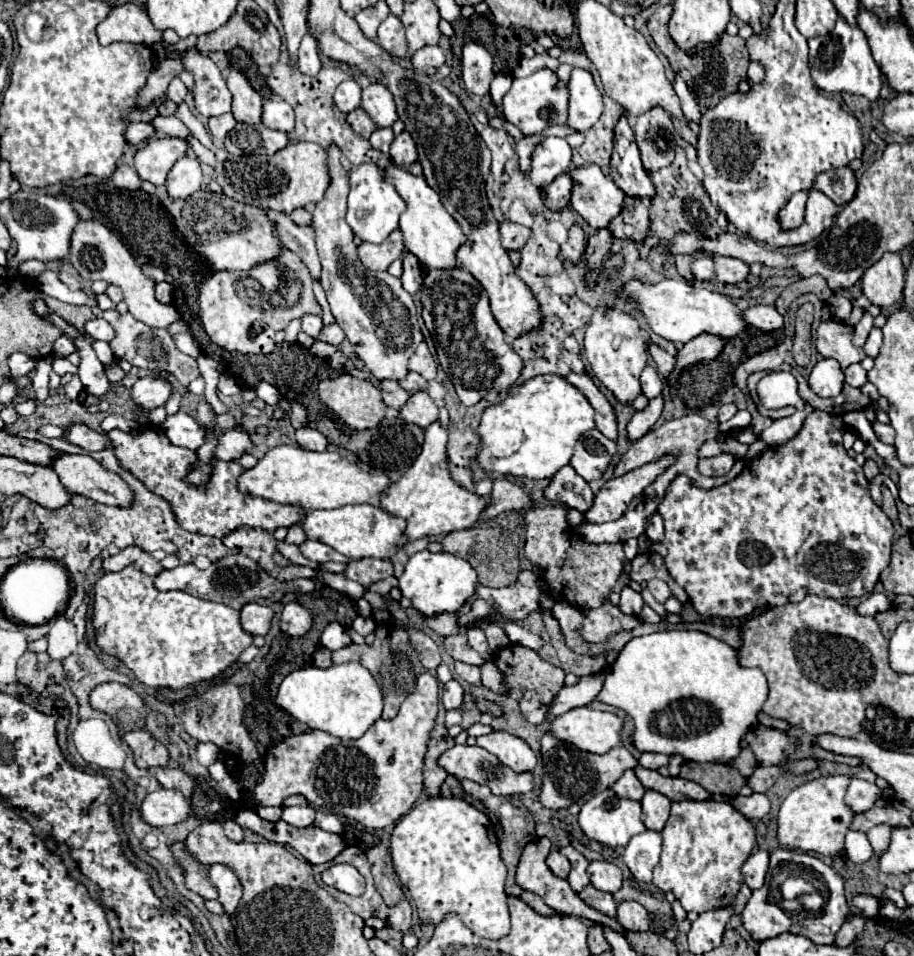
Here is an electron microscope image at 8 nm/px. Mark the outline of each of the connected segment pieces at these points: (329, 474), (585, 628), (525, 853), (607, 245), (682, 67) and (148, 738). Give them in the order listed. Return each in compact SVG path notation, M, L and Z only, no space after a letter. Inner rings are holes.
M300 446L270 448L256 466L244 470L238 478L238 490L246 496L260 496L278 504L314 508L340 508L346 504L380 504L380 494L390 486L386 474L368 474L356 464L344 460L338 452L310 452Z
M610 600L598 608L582 610L584 624L580 628L580 636L588 642L604 642L610 634L620 630L632 630L638 624L636 616L622 614L618 606Z
M540 838L540 840L536 840L536 842L526 844L526 846L522 848L522 856L520 856L518 870L516 870L516 884L518 884L522 890L530 890L530 892L538 894L538 896L540 896L540 898L550 906L550 908L554 908L558 914L584 916L584 918L588 918L588 920L592 920L592 922L606 924L606 926L610 926L612 930L616 930L616 932L622 934L624 928L620 926L620 922L618 922L616 918L608 918L608 916L600 914L598 910L592 910L590 906L586 906L586 904L582 902L582 898L580 898L580 896L570 888L570 884L568 884L566 880L556 878L556 876L552 874L552 870L550 870L548 864L546 864L546 856L550 854L550 850L552 850L552 844L550 844L548 838Z
M602 228L594 236L588 238L588 246L586 246L586 254L584 254L584 260L588 262L588 268L590 268L590 272L586 276L588 284L594 284L596 268L602 264L604 256L612 248L612 244L614 244L614 238L612 238L612 232L608 228Z
M670 4L662 6L656 10L656 14L650 16L648 20L648 32L652 34L656 46L660 48L660 52L668 58L670 66L674 68L674 72L686 82L688 90L692 92L692 96L696 98L696 102L704 108L712 108L716 106L722 98L726 98L728 94L738 92L738 84L742 80L746 80L746 70L750 64L748 58L748 50L746 50L746 42L740 36L730 36L730 34L722 34L720 44L712 46L712 44L700 44L696 48L696 58L688 56L686 52L682 52L676 42L672 40L672 36L668 34L668 20L670 20Z
M146 730L126 732L122 734L122 742L126 742L134 754L134 764L138 768L152 768L152 766L168 766L170 756L162 742L158 742Z

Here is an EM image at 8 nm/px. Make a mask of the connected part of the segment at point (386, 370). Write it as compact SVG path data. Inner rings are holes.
M328 146L326 152L330 184L324 198L312 212L312 228L316 230L316 246L322 260L320 284L328 296L336 322L344 330L354 352L366 364L366 370L372 372L378 380L402 380L408 374L410 356L424 340L416 320L416 304L412 294L402 288L400 278L394 278L388 272L366 270L358 260L354 234L344 222L346 196L350 190L348 172L340 164L342 154L338 146Z

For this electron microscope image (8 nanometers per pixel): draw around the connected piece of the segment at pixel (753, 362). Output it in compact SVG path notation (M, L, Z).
M796 300L792 306L790 306L790 310L788 310L788 314L784 316L784 320L786 322L790 322L790 324L786 324L786 340L780 344L780 346L774 346L774 348L770 348L770 350L766 350L766 352L762 352L762 354L756 354L756 356L752 356L752 358L748 358L746 362L742 362L736 370L734 370L734 384L744 392L744 388L746 388L746 378L752 374L752 372L768 372L768 370L776 371L784 362L788 362L788 364L792 364L792 368L796 368L796 362L794 362L794 358L792 358L792 336L794 336L794 312L796 312L796 308L800 306L798 304L800 300Z

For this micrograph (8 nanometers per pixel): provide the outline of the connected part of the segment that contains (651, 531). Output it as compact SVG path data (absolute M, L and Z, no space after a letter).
M654 514L650 518L650 526L646 530L646 536L650 538L650 542L662 542L664 540L664 524L662 524L660 514Z

